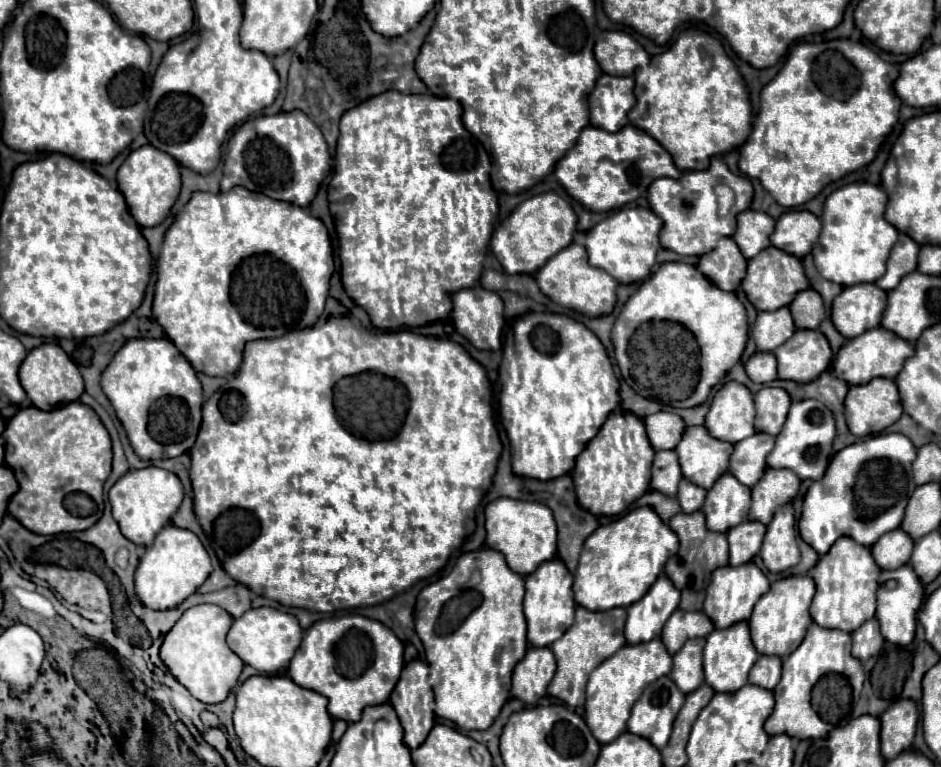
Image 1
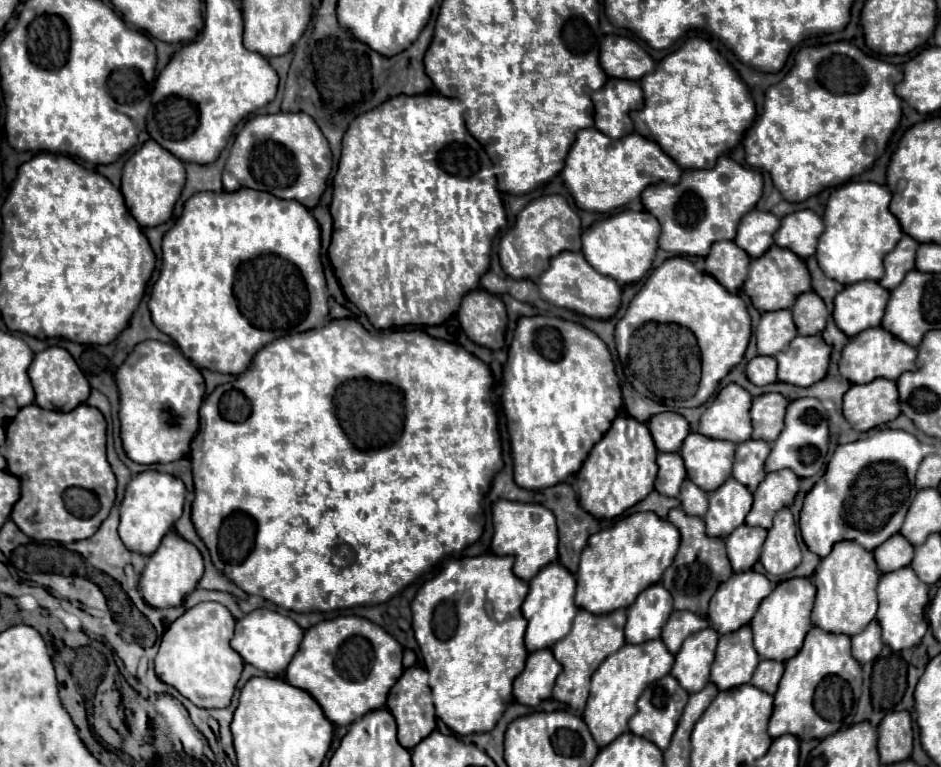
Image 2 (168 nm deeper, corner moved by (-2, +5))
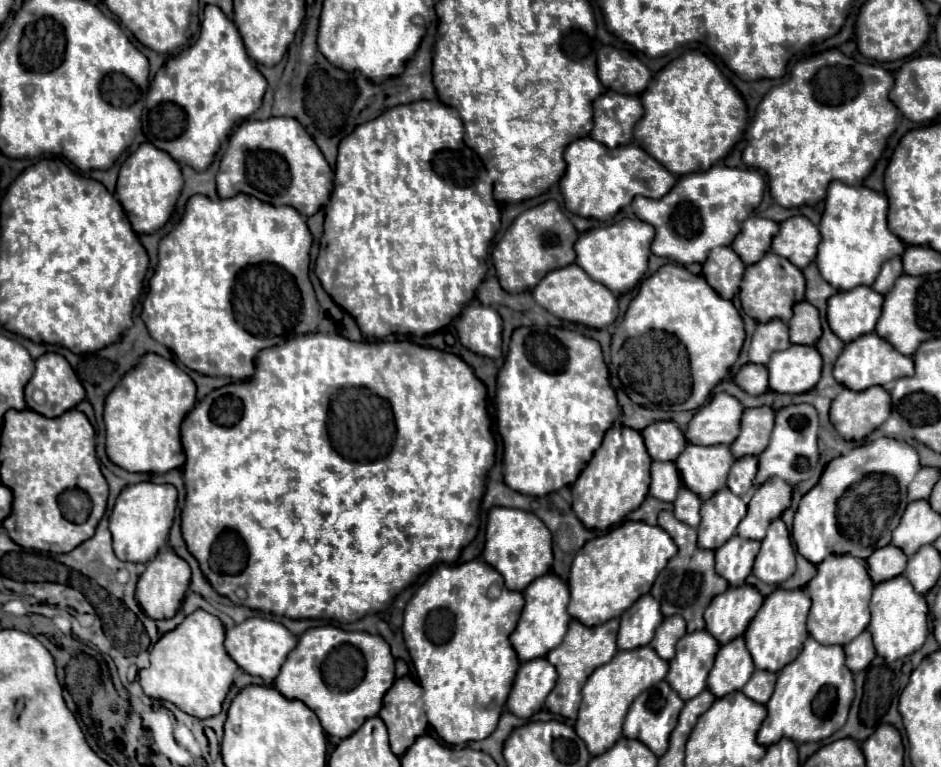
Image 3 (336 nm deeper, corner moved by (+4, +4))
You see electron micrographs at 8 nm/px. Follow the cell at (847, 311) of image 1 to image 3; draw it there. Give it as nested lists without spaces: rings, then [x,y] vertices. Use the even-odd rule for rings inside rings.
[[[871,286],[837,292],[829,300],[827,320],[831,330],[847,344],[861,334],[873,332],[883,308],[883,296]]]

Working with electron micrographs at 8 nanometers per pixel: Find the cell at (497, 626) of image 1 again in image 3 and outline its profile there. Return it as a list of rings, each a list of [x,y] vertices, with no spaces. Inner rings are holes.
[[[471,560],[453,566],[439,564],[431,578],[407,602],[403,622],[405,646],[417,670],[419,684],[425,690],[423,700],[427,720],[447,744],[483,740],[495,730],[519,668],[509,636],[515,630],[523,604],[523,594],[507,590],[499,572],[495,572],[495,568],[491,568],[485,560]]]

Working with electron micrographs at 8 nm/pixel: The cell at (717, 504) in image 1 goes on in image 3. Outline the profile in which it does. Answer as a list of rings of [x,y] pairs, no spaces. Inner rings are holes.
[[[727,486],[715,492],[701,508],[699,524],[699,548],[715,550],[725,544],[747,512],[747,504],[741,496],[735,496]]]

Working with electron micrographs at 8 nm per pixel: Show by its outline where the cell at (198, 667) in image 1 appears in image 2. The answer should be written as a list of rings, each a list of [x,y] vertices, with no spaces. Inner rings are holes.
[[[199,603],[197,607],[191,607],[189,611],[185,611],[165,631],[165,635],[161,639],[159,653],[157,653],[155,665],[153,665],[159,681],[175,687],[183,697],[187,697],[193,705],[197,705],[201,709],[225,709],[225,707],[229,707],[235,685],[237,685],[241,671],[243,671],[243,659],[229,645],[229,641],[233,637],[233,627],[235,627],[235,619],[227,607],[221,607],[221,603]]]

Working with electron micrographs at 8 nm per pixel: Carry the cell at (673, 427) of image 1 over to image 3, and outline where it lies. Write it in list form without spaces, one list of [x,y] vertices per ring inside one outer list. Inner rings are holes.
[[[673,420],[653,422],[641,434],[653,460],[675,460],[687,446],[687,440],[679,424]]]

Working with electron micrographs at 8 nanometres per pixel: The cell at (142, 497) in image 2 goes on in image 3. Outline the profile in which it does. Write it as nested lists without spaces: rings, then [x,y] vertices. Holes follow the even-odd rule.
[[[139,482],[139,484],[125,486],[109,516],[109,530],[113,536],[115,556],[127,562],[151,560],[155,552],[167,546],[167,536],[173,524],[175,508],[177,508],[177,490],[171,484]]]

